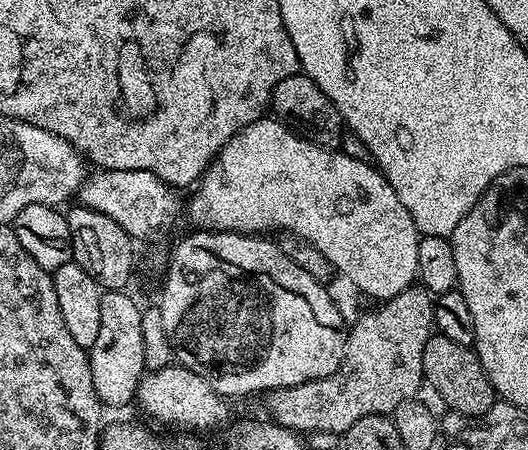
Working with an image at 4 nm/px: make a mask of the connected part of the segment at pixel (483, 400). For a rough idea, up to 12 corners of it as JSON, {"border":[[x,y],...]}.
{"border":[[432,333],[423,378],[456,415],[484,415],[495,390],[471,347]]}

